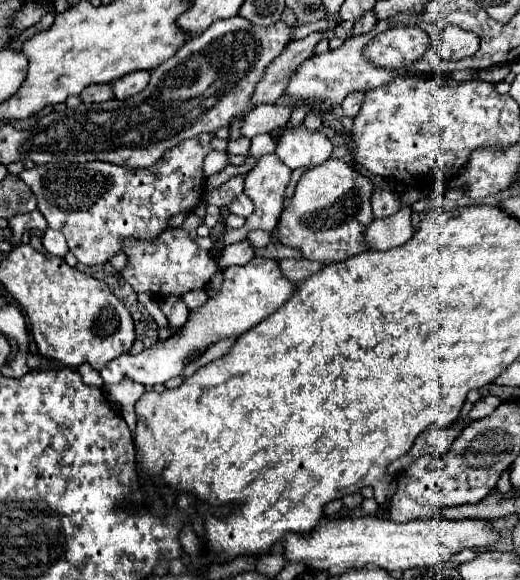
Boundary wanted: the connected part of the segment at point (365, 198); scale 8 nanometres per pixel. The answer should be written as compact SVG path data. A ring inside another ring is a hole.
M329 158L321 166L307 170L297 182L291 204L283 210L277 230L281 244L299 248L307 260L325 264L343 262L365 252L363 230L373 220L369 206L373 184L343 160Z

